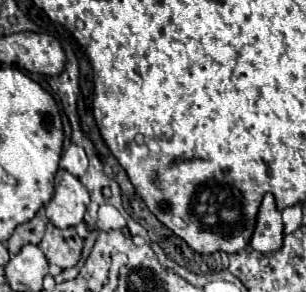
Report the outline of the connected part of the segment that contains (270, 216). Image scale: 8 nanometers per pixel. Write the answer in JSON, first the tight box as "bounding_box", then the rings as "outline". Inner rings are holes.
{"bounding_box":[251,194,283,254],"outline":[[[265,194],[257,216],[257,228],[251,238],[251,248],[261,254],[271,254],[283,246],[283,220],[273,194]]]}

